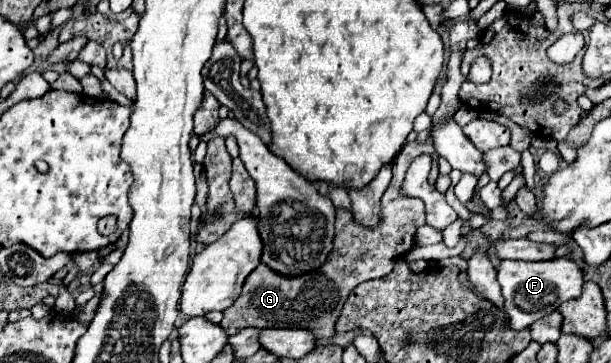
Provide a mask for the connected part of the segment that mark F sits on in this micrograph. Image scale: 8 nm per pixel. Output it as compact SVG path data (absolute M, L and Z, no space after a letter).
M553 258L543 262L501 260L497 266L497 282L505 298L505 310L511 318L511 328L525 330L531 326L531 322L557 310L559 304L577 298L583 286L583 272L569 258Z

